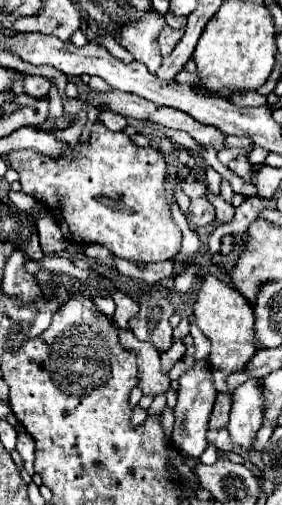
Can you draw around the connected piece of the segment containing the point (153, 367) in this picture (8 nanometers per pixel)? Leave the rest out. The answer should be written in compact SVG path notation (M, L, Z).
M110 318L110 324L118 330L118 338L120 338L122 348L128 350L128 352L134 352L136 358L138 358L138 388L144 394L154 394L154 396L160 394L160 392L166 392L170 388L170 378L162 370L160 352L152 344L140 342L132 334L132 330L118 328L114 318Z

